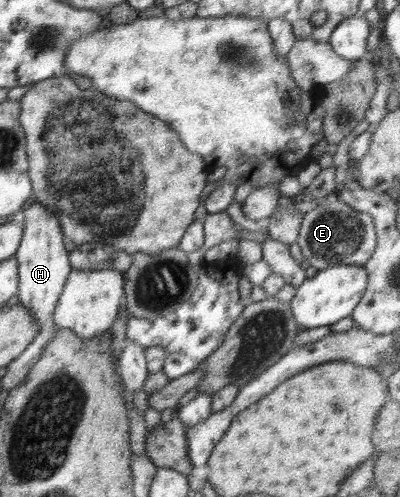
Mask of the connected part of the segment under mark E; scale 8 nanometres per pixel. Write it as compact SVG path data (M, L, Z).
M337 199L318 206L302 217L297 238L304 261L318 270L332 266L363 266L372 258L377 245L373 219L364 212L342 204Z

